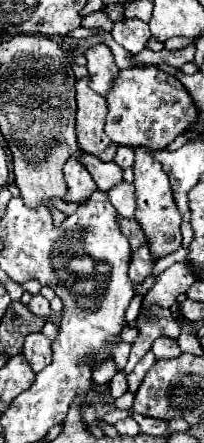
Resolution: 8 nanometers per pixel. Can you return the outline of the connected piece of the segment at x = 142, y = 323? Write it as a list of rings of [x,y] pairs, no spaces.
[[[153,307],[151,309],[151,317],[143,315],[137,323],[139,327],[139,339],[133,343],[131,347],[131,355],[129,361],[125,365],[125,373],[131,373],[133,367],[141,361],[141,357],[151,349],[153,341],[159,337],[169,337],[169,339],[177,339],[179,337],[179,325],[175,323],[173,315],[169,309],[161,309],[161,307]]]

